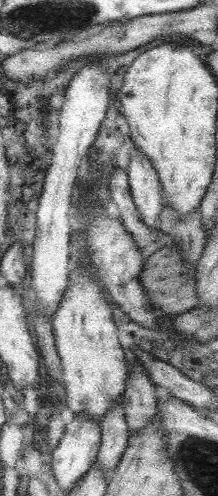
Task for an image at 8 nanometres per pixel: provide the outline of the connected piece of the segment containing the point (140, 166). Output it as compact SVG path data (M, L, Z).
M133 147L126 168L129 193L143 225L157 229L163 205L161 186L151 162Z

